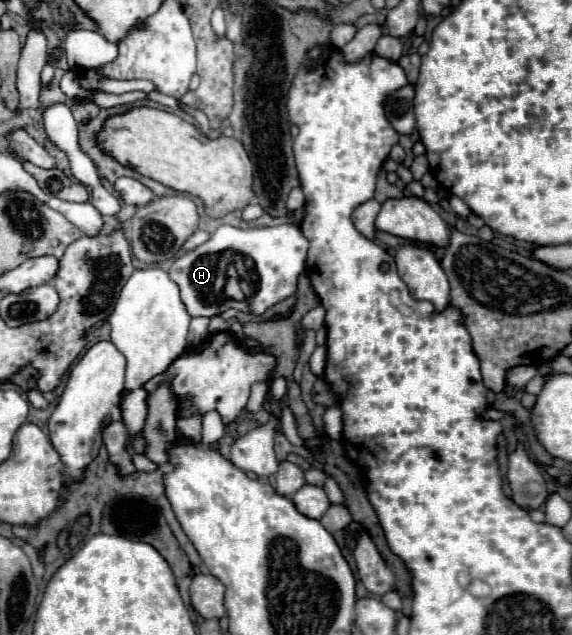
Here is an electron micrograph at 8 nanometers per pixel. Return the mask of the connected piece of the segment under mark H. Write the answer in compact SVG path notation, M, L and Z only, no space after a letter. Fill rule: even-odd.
M284 223L276 227L248 227L248 229L220 225L206 243L198 245L196 249L188 251L184 257L174 261L174 265L170 267L170 279L180 287L182 301L190 317L216 317L228 309L264 315L276 303L296 295L298 277L300 273L306 271L306 251L308 251L308 241L302 235L300 227L294 223ZM226 251L250 257L258 271L258 291L244 301L234 301L224 297L222 281L226 281Z

